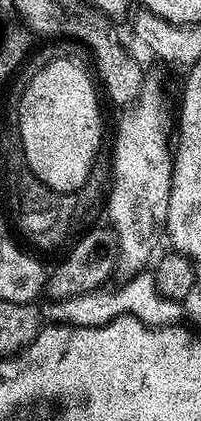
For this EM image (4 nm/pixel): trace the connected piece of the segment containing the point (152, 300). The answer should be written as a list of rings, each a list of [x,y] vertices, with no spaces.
[[[141,271],[134,276],[129,276],[124,282],[123,287],[118,289],[99,289],[90,291],[87,294],[80,294],[72,298],[64,299],[50,299],[50,309],[40,309],[43,318],[54,325],[65,325],[71,327],[99,327],[102,324],[108,324],[120,316],[132,315],[137,317],[142,323],[150,323],[153,321],[155,324],[162,325],[167,322],[166,319],[170,315],[170,310],[175,309],[176,303],[170,299],[166,299],[160,294],[157,289],[156,281],[153,274],[146,271]]]

